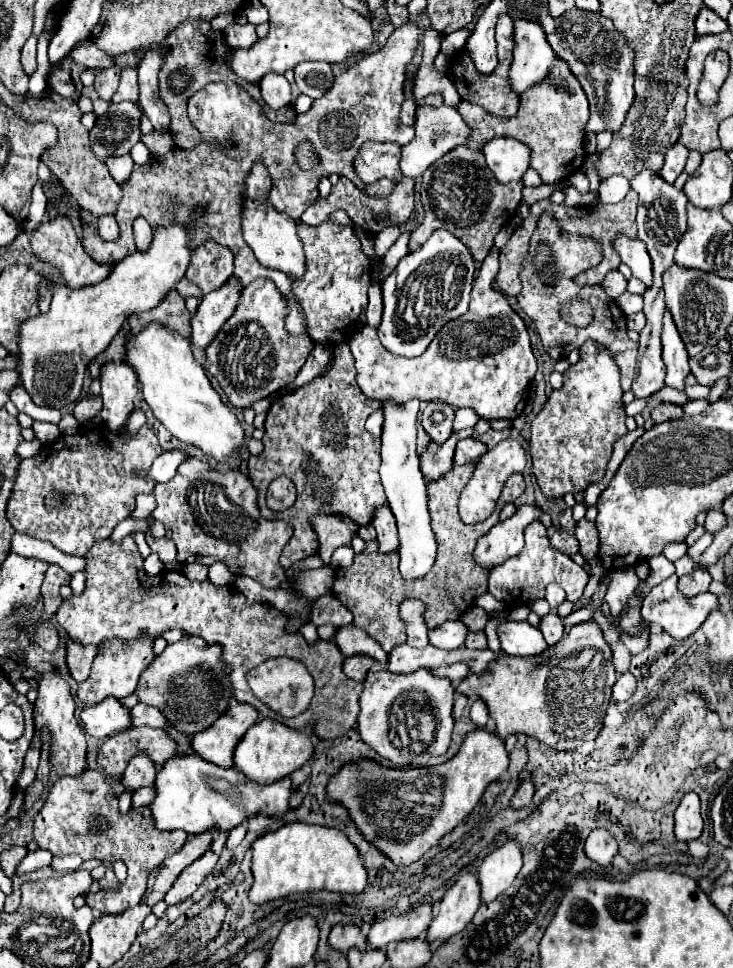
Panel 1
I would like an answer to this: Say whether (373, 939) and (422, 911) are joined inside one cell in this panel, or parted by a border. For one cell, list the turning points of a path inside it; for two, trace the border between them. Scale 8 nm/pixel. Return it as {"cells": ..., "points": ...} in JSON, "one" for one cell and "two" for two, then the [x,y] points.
{"cells":"one","points":[[378,939]]}

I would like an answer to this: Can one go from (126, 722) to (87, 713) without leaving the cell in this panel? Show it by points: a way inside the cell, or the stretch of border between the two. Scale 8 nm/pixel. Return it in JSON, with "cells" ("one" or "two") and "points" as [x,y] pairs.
{"cells":"one","points":[[106,722]]}

